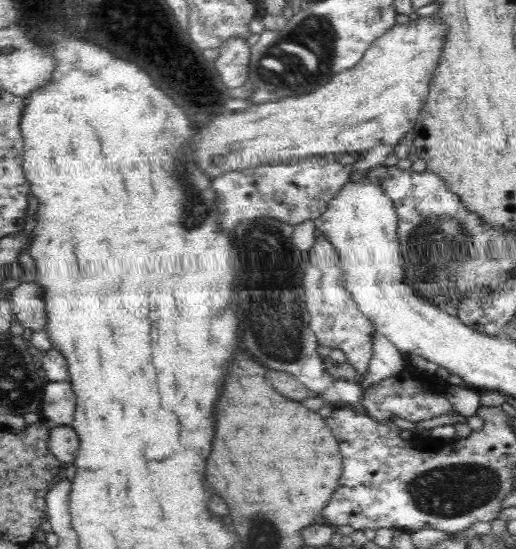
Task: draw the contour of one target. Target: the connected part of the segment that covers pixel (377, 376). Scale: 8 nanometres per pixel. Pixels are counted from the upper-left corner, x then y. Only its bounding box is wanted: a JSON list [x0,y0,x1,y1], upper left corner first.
[359,331,404,390]

